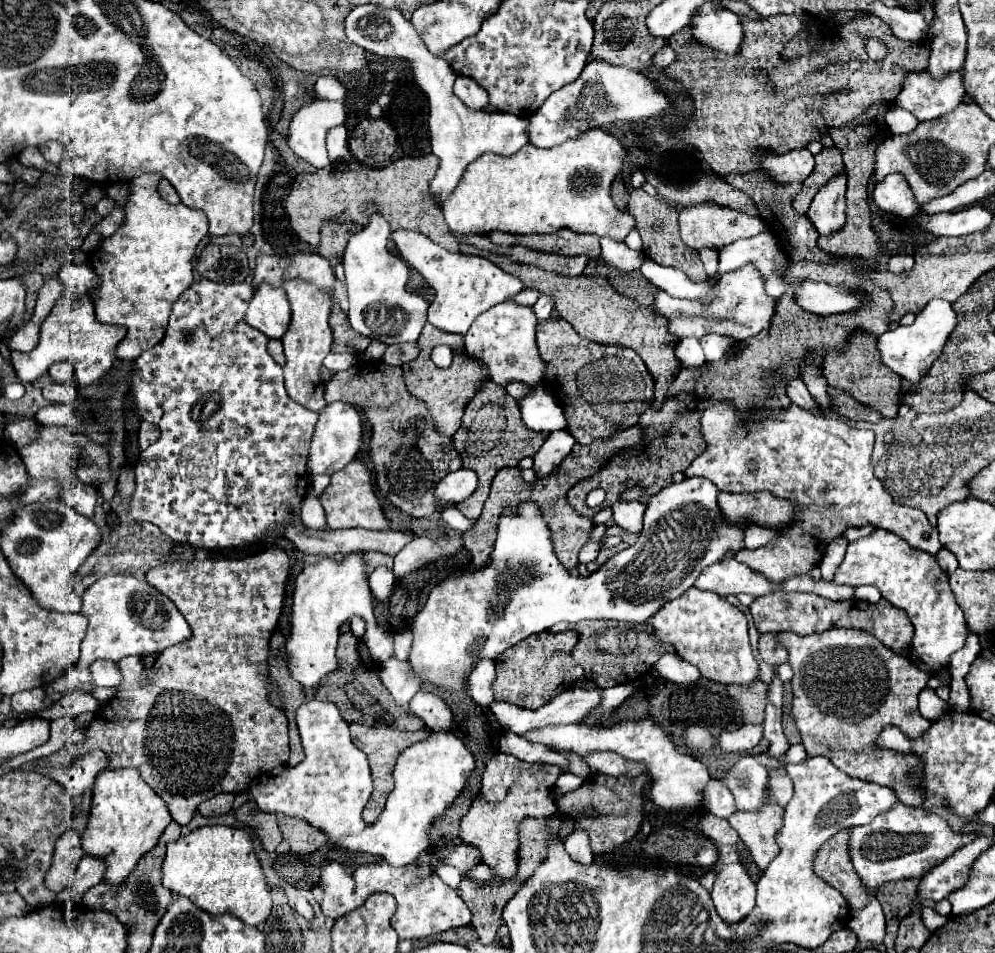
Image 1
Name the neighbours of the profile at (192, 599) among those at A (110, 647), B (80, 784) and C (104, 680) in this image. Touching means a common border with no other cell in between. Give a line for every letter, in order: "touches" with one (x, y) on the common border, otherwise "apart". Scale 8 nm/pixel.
A: touches (177, 610)
B: touches (80, 758)
C: touches (120, 673)

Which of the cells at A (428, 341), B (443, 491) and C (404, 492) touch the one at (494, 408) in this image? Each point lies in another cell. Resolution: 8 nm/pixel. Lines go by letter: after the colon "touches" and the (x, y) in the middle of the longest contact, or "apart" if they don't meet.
A: touches (465, 407)
B: touches (477, 484)
C: touches (457, 452)

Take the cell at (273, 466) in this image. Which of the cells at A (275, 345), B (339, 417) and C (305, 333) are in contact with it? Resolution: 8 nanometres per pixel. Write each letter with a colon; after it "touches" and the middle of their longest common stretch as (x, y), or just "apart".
A: touches (271, 355)
B: touches (310, 445)
C: touches (292, 398)

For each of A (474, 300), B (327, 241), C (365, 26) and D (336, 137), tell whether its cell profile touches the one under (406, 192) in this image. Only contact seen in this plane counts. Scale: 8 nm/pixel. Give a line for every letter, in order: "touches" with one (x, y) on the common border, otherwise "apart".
A: touches (429, 238)
B: touches (335, 221)
C: touches (433, 178)
D: touches (343, 162)

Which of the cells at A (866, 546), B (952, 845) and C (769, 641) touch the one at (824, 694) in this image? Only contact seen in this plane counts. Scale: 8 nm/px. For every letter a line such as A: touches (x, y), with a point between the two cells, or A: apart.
A: touches (917, 666)
B: touches (908, 805)
C: touches (782, 647)

